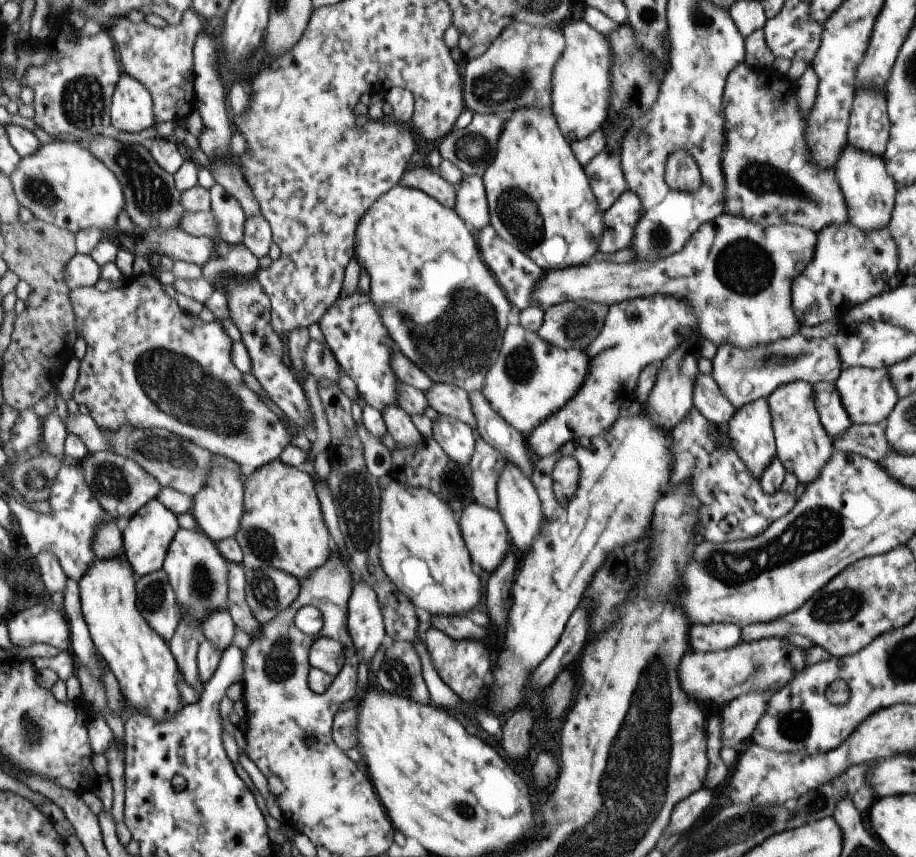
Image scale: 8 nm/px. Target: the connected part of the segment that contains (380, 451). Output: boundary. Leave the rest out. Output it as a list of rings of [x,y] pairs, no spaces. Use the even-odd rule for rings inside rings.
[[[363,425],[356,426],[356,435],[362,446],[362,457],[367,472],[376,479],[390,474],[390,452],[381,441]]]

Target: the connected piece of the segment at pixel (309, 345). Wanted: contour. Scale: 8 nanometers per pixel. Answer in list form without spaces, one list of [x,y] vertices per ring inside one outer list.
[[[308,339],[304,347],[303,368],[305,376],[315,376],[316,382],[328,378],[335,381],[337,385],[339,366],[329,347],[310,339]]]

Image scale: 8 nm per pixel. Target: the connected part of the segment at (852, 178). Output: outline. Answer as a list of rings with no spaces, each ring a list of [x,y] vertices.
[[[846,144],[839,153],[833,168],[839,190],[846,204],[847,222],[865,232],[887,226],[897,185],[887,174],[882,157]]]

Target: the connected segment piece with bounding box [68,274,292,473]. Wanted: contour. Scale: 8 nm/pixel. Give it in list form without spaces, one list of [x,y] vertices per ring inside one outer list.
[[[154,274],[131,276],[120,287],[101,293],[93,287],[85,287],[70,290],[68,297],[75,317],[74,329],[77,335],[81,335],[86,344],[85,354],[79,361],[78,377],[72,391],[72,398],[77,404],[87,407],[88,415],[100,429],[114,431],[123,425],[131,425],[139,429],[165,429],[177,434],[182,440],[186,440],[193,446],[199,446],[214,455],[221,455],[239,465],[246,473],[253,472],[257,467],[278,459],[280,452],[291,443],[291,435],[283,423],[271,410],[268,410],[253,391],[247,389],[241,380],[241,373],[230,359],[231,339],[225,334],[217,320],[205,323],[199,317],[187,316],[178,307],[172,298],[163,291],[160,281]]]

